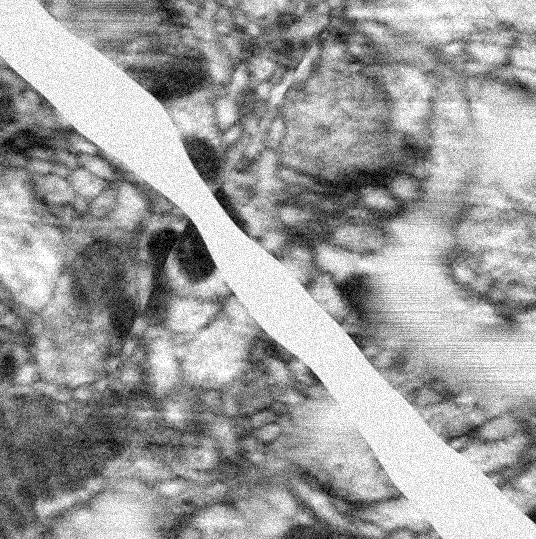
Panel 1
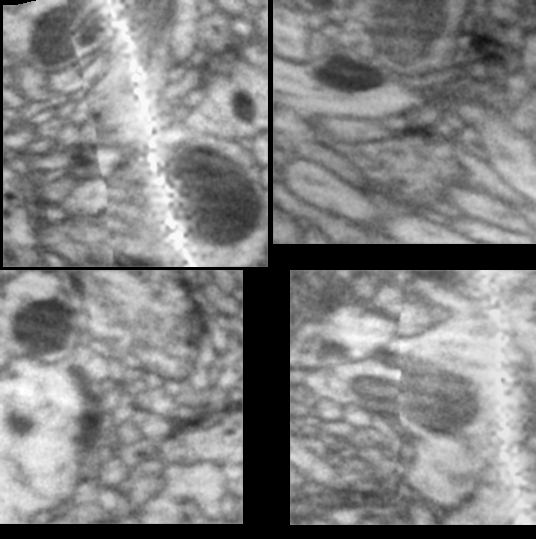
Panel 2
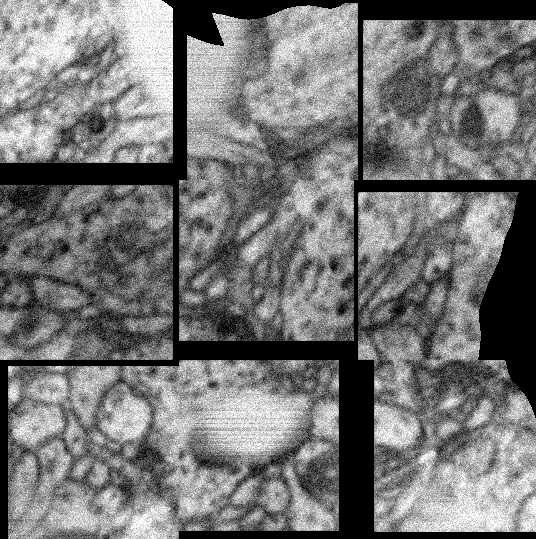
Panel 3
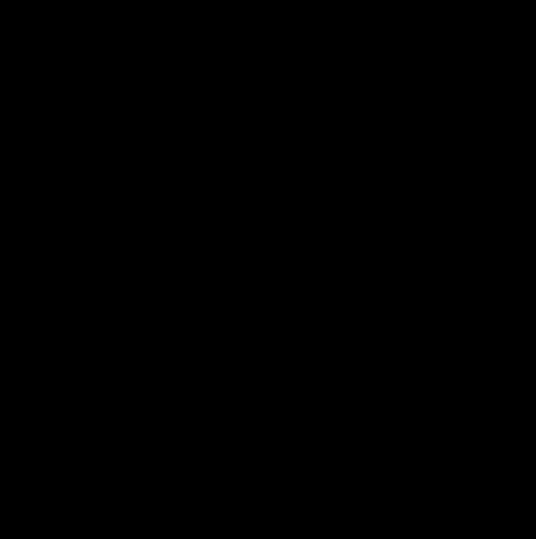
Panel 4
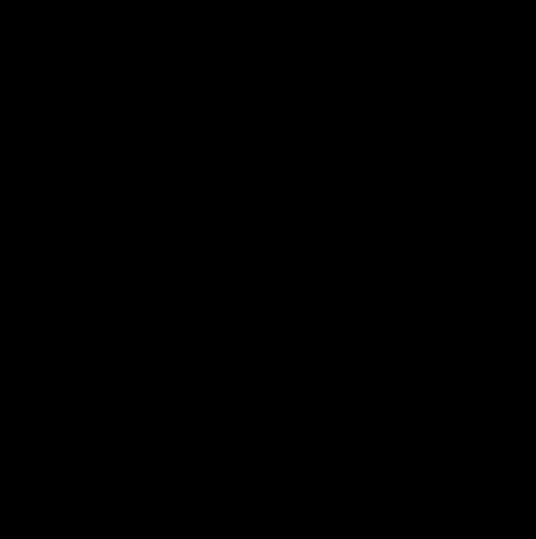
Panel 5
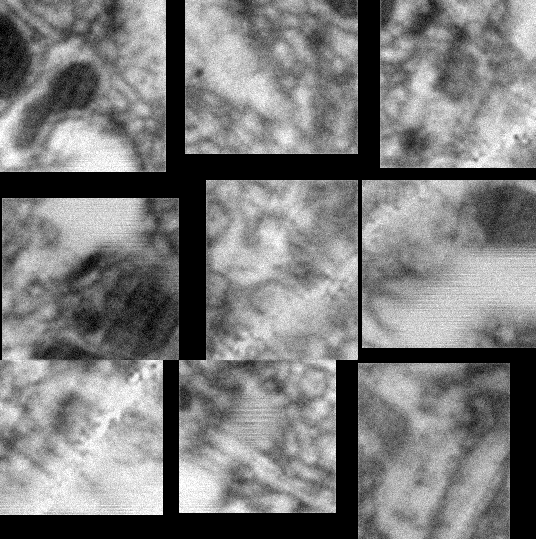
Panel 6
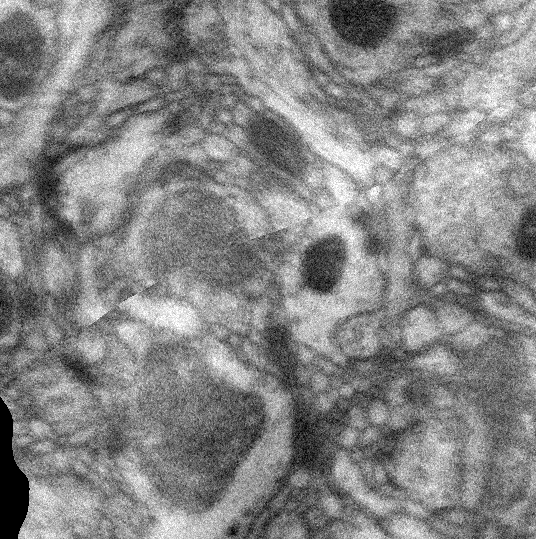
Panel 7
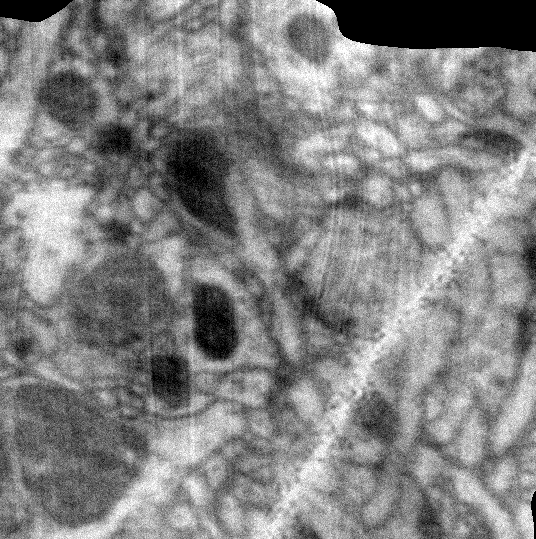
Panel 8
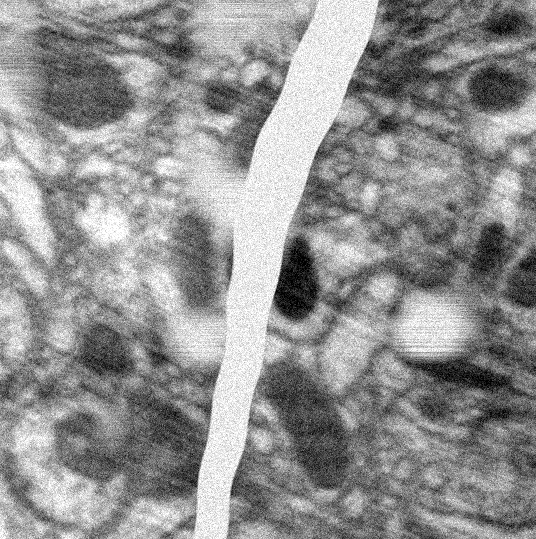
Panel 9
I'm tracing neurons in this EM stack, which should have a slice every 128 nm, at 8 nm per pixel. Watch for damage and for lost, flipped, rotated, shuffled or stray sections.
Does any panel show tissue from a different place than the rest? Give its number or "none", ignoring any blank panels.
3

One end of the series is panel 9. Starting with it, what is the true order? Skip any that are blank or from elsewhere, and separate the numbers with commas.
9, 1, 8, 7, 6, 2

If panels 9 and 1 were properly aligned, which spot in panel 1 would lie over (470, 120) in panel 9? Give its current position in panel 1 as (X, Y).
(374, 51)

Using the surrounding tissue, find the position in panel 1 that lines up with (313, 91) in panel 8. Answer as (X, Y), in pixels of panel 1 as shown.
(262, 11)

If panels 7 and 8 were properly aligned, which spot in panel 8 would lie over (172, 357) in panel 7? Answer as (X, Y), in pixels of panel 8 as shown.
(41, 400)

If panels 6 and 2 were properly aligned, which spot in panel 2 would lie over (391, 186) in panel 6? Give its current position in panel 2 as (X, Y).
(96, 188)

